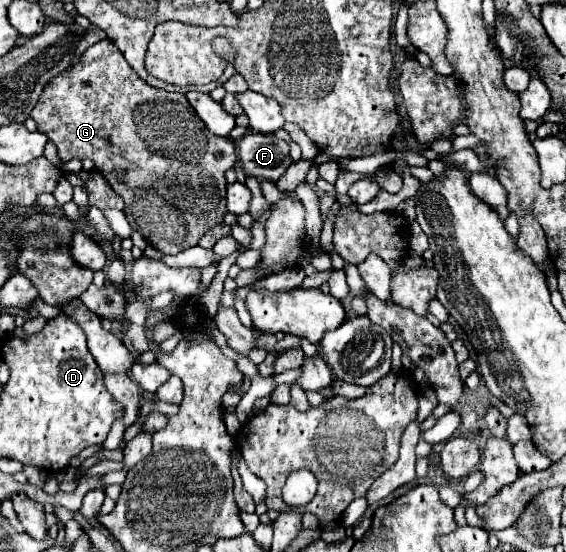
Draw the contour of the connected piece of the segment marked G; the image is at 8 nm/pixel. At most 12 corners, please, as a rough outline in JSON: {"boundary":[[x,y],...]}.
{"boundary":[[111,40],[31,118],[163,254],[223,222],[237,152]]}

